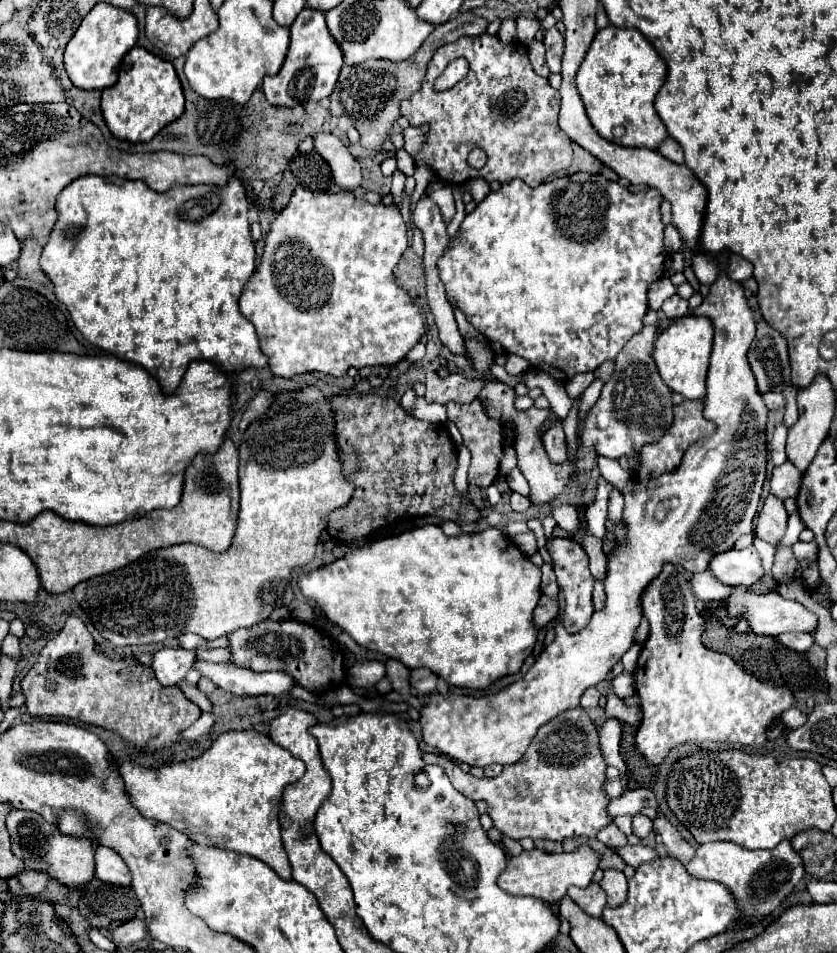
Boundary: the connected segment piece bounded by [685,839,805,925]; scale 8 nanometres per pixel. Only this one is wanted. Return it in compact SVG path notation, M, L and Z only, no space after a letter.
M789 839L781 841L775 849L765 851L749 851L729 841L703 843L697 847L693 861L685 869L697 879L711 879L727 885L737 901L745 901L745 905L749 905L749 917L745 917L745 921L737 921L739 925L761 921L765 915L771 915L805 875L801 855L793 849Z

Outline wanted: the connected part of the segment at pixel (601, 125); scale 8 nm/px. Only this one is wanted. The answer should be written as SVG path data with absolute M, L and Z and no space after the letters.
M613 25L597 31L597 35L595 35L579 71L577 71L577 89L579 89L581 101L585 105L587 117L591 121L591 125L595 127L595 131L603 139L607 139L615 145L657 149L665 141L667 129L653 109L653 99L665 81L665 71L667 71L665 61L657 55L653 45L639 31L617 29Z

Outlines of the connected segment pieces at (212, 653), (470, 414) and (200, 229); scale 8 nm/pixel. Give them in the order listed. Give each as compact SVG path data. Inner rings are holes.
M197 649L197 659L213 661L213 663L231 663L231 651L229 649Z
M479 399L461 405L461 403L447 403L447 417L457 425L459 433L463 435L463 445L471 451L471 467L469 467L469 483L477 487L489 487L497 473L499 473L499 461L503 457L503 435L501 435L501 423L485 413L485 407Z
M85 175L61 191L57 209L59 219L43 247L41 269L53 281L57 299L69 309L75 327L89 343L141 365L161 381L165 393L173 393L187 365L197 359L215 359L215 365L225 373L267 365L253 325L239 311L243 287L255 273L255 243L247 223L249 203L241 181L231 179L225 187L185 185L157 193L143 181Z

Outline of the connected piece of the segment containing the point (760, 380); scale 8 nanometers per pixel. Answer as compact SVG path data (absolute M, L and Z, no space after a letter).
M767 321L757 323L757 335L749 349L749 365L759 391L781 391L791 383L787 339Z

